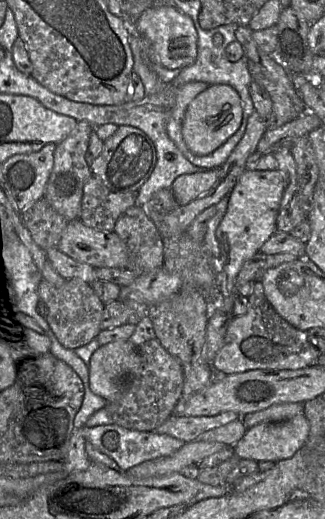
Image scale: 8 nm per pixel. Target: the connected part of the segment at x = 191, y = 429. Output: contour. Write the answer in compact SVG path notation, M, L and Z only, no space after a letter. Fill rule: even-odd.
M232 411L222 412L214 416L182 416L172 414L154 431L166 434L184 442L199 439L206 431L220 427L229 422L241 419L241 416Z

